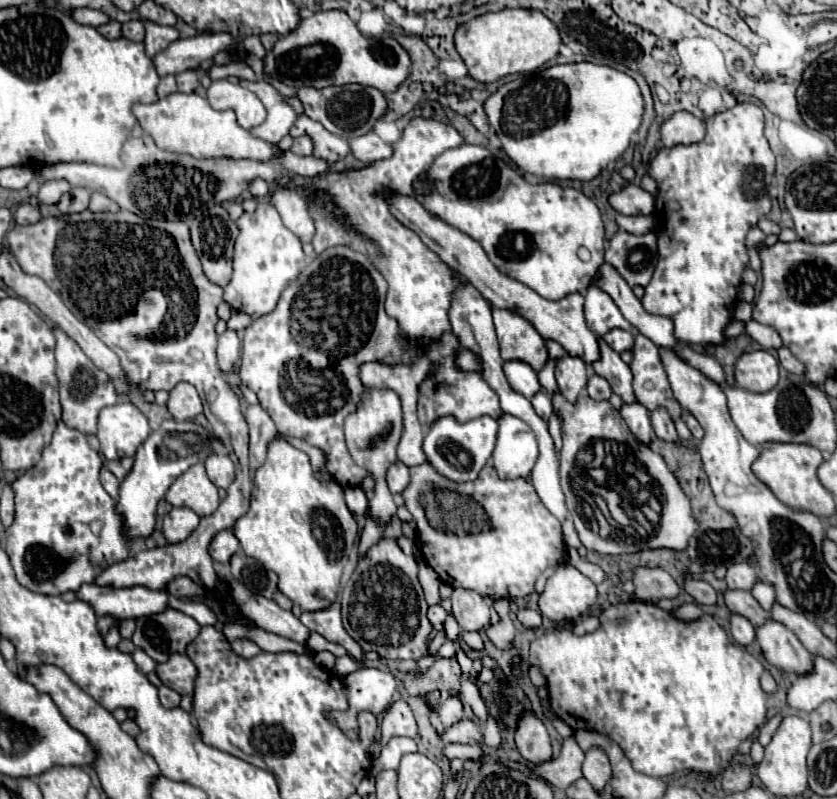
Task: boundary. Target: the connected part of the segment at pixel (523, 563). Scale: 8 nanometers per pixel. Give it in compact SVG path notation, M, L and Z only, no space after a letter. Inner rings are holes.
M425 461L423 465L409 468L410 482L401 494L404 505L414 517L417 527L417 545L427 561L439 575L439 579L451 587L473 589L485 599L515 599L525 597L535 591L537 577L547 567L557 567L565 563L565 543L561 535L561 523L545 509L539 501L529 479L499 479L493 465L485 465L475 481L456 484L439 475L433 466ZM429 490L439 493L425 495L425 511L422 506L423 496ZM469 495L475 495L479 503L475 503ZM477 513L485 513L489 517L489 531L479 535L443 535L435 531L435 527L427 527L427 519L475 519Z

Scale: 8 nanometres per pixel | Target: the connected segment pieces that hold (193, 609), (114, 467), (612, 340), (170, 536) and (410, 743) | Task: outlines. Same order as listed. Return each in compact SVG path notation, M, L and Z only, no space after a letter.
M169 597L169 605L173 609L179 609L179 611L191 615L199 625L215 625L215 613L205 603L181 601L181 599L175 599L175 597Z
M117 459L117 461L109 461L109 471L119 479L119 481L123 481L123 477L131 471L131 459Z
M611 329L609 333L603 335L603 341L615 349L617 353L623 353L623 351L631 351L633 349L633 337L629 331L623 331L623 329Z
M173 507L163 519L163 535L169 543L179 543L195 531L199 525L199 515L189 507Z
M393 737L387 745L383 745L379 759L373 761L371 773L377 775L379 771L385 771L385 769L397 769L401 757L415 751L417 751L417 743L411 737Z

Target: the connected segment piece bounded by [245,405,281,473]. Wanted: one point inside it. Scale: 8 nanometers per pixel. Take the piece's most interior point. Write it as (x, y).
(262, 429)

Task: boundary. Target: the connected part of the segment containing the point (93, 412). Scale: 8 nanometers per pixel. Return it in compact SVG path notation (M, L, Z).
M53 327L53 335L57 339L55 357L57 357L57 377L59 377L59 391L61 391L63 421L73 429L85 435L91 435L97 431L99 411L107 405L115 405L119 401L119 395L115 393L115 387L111 379L107 377L107 373L95 367L73 339L69 339L59 327Z

